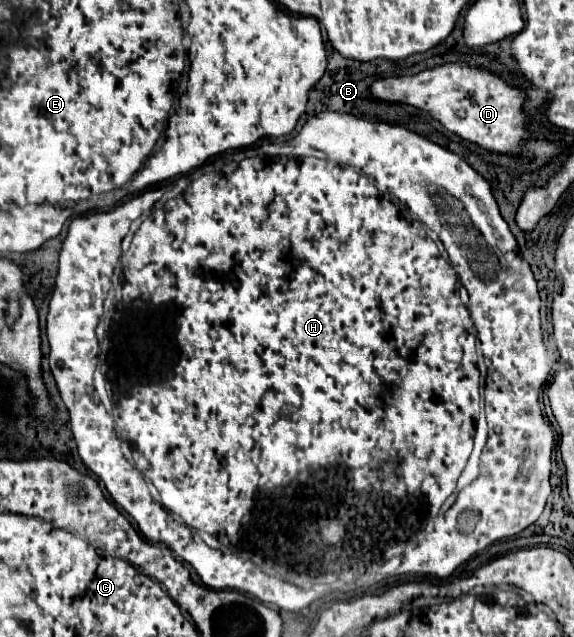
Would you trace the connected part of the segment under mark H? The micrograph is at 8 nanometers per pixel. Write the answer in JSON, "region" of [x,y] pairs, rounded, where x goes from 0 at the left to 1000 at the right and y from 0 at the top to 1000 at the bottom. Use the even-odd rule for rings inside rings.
{"region":[[[561,176],[561,179],[554,179],[554,182],[544,182],[544,185],[537,185],[537,192],[533,192],[533,195],[530,195],[530,198],[526,198],[526,204],[523,204],[523,207],[519,207],[519,210],[516,210],[516,214],[512,214],[512,217],[505,217],[505,220],[498,220],[498,223],[495,223],[495,229],[498,229],[498,239],[502,239],[502,242],[509,242],[509,245],[474,245],[474,248],[467,248],[467,245],[439,245],[439,248],[425,248],[425,251],[422,251],[422,254],[394,254],[394,257],[387,257],[387,261],[355,261],[355,264],[348,264],[348,267],[341,267],[341,270],[338,270],[338,273],[331,273],[331,276],[324,276],[324,279],[321,279],[321,283],[331,283],[331,286],[328,286],[328,292],[324,292],[324,295],[321,295],[321,298],[317,298],[317,301],[314,301],[314,305],[310,305],[310,308],[307,308],[307,311],[300,311],[300,314],[289,314],[289,317],[286,317],[286,323],[282,323],[282,327],[275,327],[275,330],[268,330],[268,333],[265,333],[265,336],[261,336],[261,339],[258,339],[258,342],[254,342],[254,345],[251,345],[251,349],[247,349],[247,352],[244,352],[244,358],[240,358],[240,361],[237,361],[237,364],[233,364],[233,374],[230,374],[230,383],[226,383],[226,392],[223,392],[223,396],[220,396],[220,399],[216,399],[216,402],[213,402],[213,421],[216,421],[216,443],[213,443],[213,449],[209,449],[209,455],[206,455],[206,465],[202,465],[202,471],[199,471],[199,490],[195,490],[195,496],[192,496],[192,499],[188,499],[188,512],[185,512],[185,524],[188,524],[188,534],[192,534],[192,546],[188,546],[188,553],[185,553],[185,575],[188,575],[188,581],[185,581],[185,597],[188,597],[188,600],[192,600],[192,603],[195,603],[195,615],[199,615],[199,641],[195,641],[195,653],[199,653],[199,659],[202,659],[202,675],[206,675],[206,681],[209,681],[209,684],[213,684],[213,688],[216,688],[216,691],[220,691],[220,694],[223,694],[223,697],[226,697],[226,703],[230,703],[230,710],[233,710],[233,722],[237,722],[237,735],[240,735],[240,738],[244,738],[244,741],[240,741],[240,738],[237,738],[237,735],[233,735],[233,732],[230,732],[230,728],[226,728],[226,725],[223,725],[223,722],[220,722],[220,719],[216,719],[216,713],[213,713],[213,706],[209,706],[209,691],[206,691],[206,684],[202,684],[202,675],[199,675],[199,659],[195,659],[195,653],[192,653],[192,650],[188,650],[188,647],[185,647],[185,641],[181,641],[181,634],[178,634],[178,631],[174,631],[174,625],[171,625],[171,615],[167,615],[167,612],[164,612],[164,606],[160,606],[160,587],[164,587],[164,578],[167,578],[167,556],[171,556],[171,534],[167,534],[167,521],[164,521],[164,518],[167,518],[167,509],[171,509],[171,499],[174,499],[174,493],[178,493],[178,474],[181,474],[181,468],[185,468],[185,462],[188,462],[188,452],[192,452],[192,436],[195,436],[195,427],[199,427],[199,422],[200,422],[200,419],[202,419],[202,418],[204,418],[204,414],[206,414],[206,408],[209,408],[209,399],[213,399],[213,392],[209,392],[209,380],[213,380],[213,374],[216,374],[216,370],[220,370],[220,364],[223,364],[223,358],[226,358],[226,352],[230,352],[230,349],[233,349],[233,345],[237,345],[237,342],[244,342],[244,339],[247,339],[247,336],[251,336],[251,333],[261,333],[261,330],[265,330],[265,320],[268,320],[268,317],[272,317],[272,314],[275,314],[275,308],[279,308],[279,295],[272,295],[272,298],[258,298],[258,301],[251,301],[251,305],[244,305],[244,308],[233,308],[233,311],[226,311],[226,314],[220,314],[220,317],[216,317],[216,320],[209,320],[209,323],[202,323],[202,327],[195,327],[195,330],[188,330],[188,333],[167,333],[167,336],[157,336],[157,339],[136,339],[136,342],[129,342],[129,345],[125,345],[125,352],[122,352],[122,361],[118,361],[118,370],[115,370],[115,377],[111,377],[111,386],[108,386],[108,396],[105,396],[105,414],[101,414],[101,430],[98,430],[98,446],[94,446],[94,458],[91,458],[91,468],[87,468],[87,490],[84,490],[84,512],[80,512],[80,524],[84,524],[84,537],[87,537],[87,556],[84,556],[84,565],[87,565],[87,581],[91,581],[91,590],[94,590],[94,597],[98,597],[98,606],[101,606],[101,615],[105,615],[105,625],[108,625],[108,631],[111,631],[111,634],[115,634],[115,641],[118,641],[118,647],[122,647],[122,669],[125,669],[125,681],[129,681],[129,691],[132,691],[132,700],[136,700],[136,713],[139,713],[139,719],[143,719],[143,722],[146,722],[146,728],[150,728],[150,732],[153,732],[153,735],[157,735],[157,738],[160,738],[160,741],[164,741],[164,744],[167,744],[167,747],[171,747],[171,750],[174,750],[174,754],[178,754],[178,757],[181,757],[181,763],[185,763],[185,769],[188,769],[188,772],[192,772],[192,779],[195,779],[195,785],[199,785],[199,788],[202,788],[202,791],[206,791],[206,794],[209,794],[209,797],[213,797],[213,801],[216,801],[216,804],[220,804],[220,807],[223,807],[223,810],[226,810],[226,813],[230,813],[230,816],[233,816],[233,819],[237,819],[237,823],[240,823],[240,832],[244,832],[244,835],[247,835],[247,838],[251,838],[251,841],[254,841],[254,845],[258,845],[258,848],[265,848],[265,851],[282,851],[282,854],[289,854],[289,857],[296,857],[296,860],[300,860],[300,863],[303,863],[303,867],[307,867],[307,870],[310,870],[310,873],[314,873],[314,876],[317,876],[317,879],[321,879],[321,882],[328,882],[328,885],[331,885],[331,889],[334,889],[334,892],[338,892],[338,895],[341,895],[341,901],[345,901],[345,904],[348,904],[348,911],[352,911],[352,914],[355,914],[355,917],[359,917],[359,920],[366,920],[366,923],[373,923],[373,926],[390,926],[390,923],[404,923],[404,926],[415,926],[415,929],[425,929],[425,932],[436,932],[436,936],[443,936],[443,939],[449,939],[449,942],[453,942],[453,945],[460,945],[460,948],[477,948],[477,951],[484,951],[484,954],[491,954],[491,958],[502,958],[502,961],[523,961],[523,958],[526,958],[526,954],[533,954],[533,951],[540,951],[540,948],[544,948],[544,945],[547,945],[547,942],[551,942],[551,939],[554,939],[554,932],[551,932],[551,929],[547,929],[547,926],[526,926],[526,923],[519,923],[519,920],[512,920],[512,917],[502,917],[502,914],[491,914],[491,911],[484,911],[484,907],[474,907],[474,904],[467,904],[467,901],[463,901],[463,898],[456,898],[456,895],[449,895],[449,892],[446,892],[446,885],[443,885],[443,882],[436,882],[436,879],[422,879],[422,876],[415,876],[415,873],[408,873],[408,870],[404,870],[404,873],[394,873],[394,870],[387,870],[387,867],[383,867],[383,863],[373,863],[373,860],[362,860],[362,857],[359,857],[359,851],[355,851],[355,848],[352,848],[352,845],[348,845],[348,838],[345,838],[345,835],[341,835],[341,832],[355,832],[355,835],[362,835],[362,838],[369,838],[369,841],[383,841],[383,838],[415,838],[415,832],[422,832],[422,816],[439,816],[439,832],[460,832],[460,838],[477,838],[477,841],[401,841],[401,854],[404,854],[404,857],[411,857],[411,860],[418,860],[418,863],[422,863],[422,860],[425,860],[425,863],[429,863],[429,867],[439,867],[439,870],[449,870],[449,873],[456,873],[456,876],[467,876],[467,879],[474,879],[474,882],[481,882],[481,885],[488,885],[488,889],[498,889],[498,892],[502,892],[502,895],[512,895],[512,898],[519,898],[519,901],[523,901],[523,904],[530,904],[530,907],[537,907],[537,911],[561,911],[561,914],[564,914],[564,911],[568,911],[568,904],[570,904],[570,901],[571,901],[571,903],[573,903],[573,901],[584,901],[584,903],[585,903],[585,906],[587,906],[587,907],[584,907],[584,909],[585,909],[585,931],[589,931],[589,928],[618,928],[618,926],[620,926],[620,928],[622,928],[622,926],[632,926],[632,925],[639,925],[639,923],[643,923],[643,922],[645,922],[645,920],[648,920],[648,918],[653,918],[653,917],[657,917],[657,915],[660,915],[660,914],[664,914],[664,912],[667,912],[667,911],[671,911],[671,909],[672,909],[672,907],[676,907],[676,906],[681,906],[681,904],[678,904],[678,903],[679,903],[679,901],[678,901],[678,900],[679,900],[679,898],[676,898],[676,896],[679,896],[679,895],[683,895],[683,893],[681,893],[681,892],[683,892],[683,887],[681,887],[681,885],[671,885],[671,887],[669,887],[669,882],[676,882],[676,879],[679,879],[679,876],[686,876],[686,873],[693,873],[693,870],[700,870],[700,863],[704,863],[704,857],[707,857],[707,851],[711,851],[711,848],[714,848],[714,841],[721,841],[721,838],[725,838],[725,835],[726,835],[726,840],[723,840],[723,841],[726,841],[726,843],[721,843],[721,845],[720,845],[720,860],[718,860],[718,863],[714,863],[714,867],[707,867],[707,870],[704,870],[704,879],[700,879],[700,885],[697,885],[697,898],[693,898],[693,901],[739,901],[739,904],[760,904],[760,907],[777,907],[777,904],[784,904],[784,901],[787,901],[787,898],[791,898],[791,895],[794,895],[794,892],[798,892],[798,889],[801,889],[801,885],[808,885],[808,882],[812,882],[812,879],[815,879],[815,876],[819,876],[819,873],[822,873],[822,870],[829,870],[829,867],[836,867],[836,863],[843,863],[843,860],[847,860],[847,857],[854,857],[854,854],[861,854],[861,851],[864,851],[864,848],[875,848],[875,845],[889,845],[889,841],[895,841],[895,838],[902,838],[902,835],[909,835],[909,832],[913,832],[913,829],[920,829],[920,826],[923,826],[923,823],[930,823],[930,819],[934,819],[934,816],[937,816],[937,810],[941,810],[941,807],[944,807],[944,801],[948,801],[948,791],[951,791],[951,782],[955,782],[955,776],[958,776],[958,769],[962,769],[962,766],[958,766],[958,713],[962,713],[962,700],[965,700],[965,678],[962,678],[962,672],[958,672],[958,666],[955,666],[955,662],[951,662],[951,659],[948,659],[948,653],[944,653],[944,644],[941,644],[941,634],[937,634],[937,619],[941,619],[941,609],[944,609],[944,603],[948,603],[948,601],[951,601],[951,600],[953,600],[953,598],[955,598],[955,597],[956,597],[956,595],[953,595],[953,593],[955,593],[955,590],[958,590],[958,589],[955,589],[955,587],[958,587],[958,586],[960,586],[960,587],[962,587],[962,584],[960,584],[960,576],[958,576],[958,568],[960,568],[960,567],[962,567],[962,565],[970,565],[970,564],[972,564],[972,562],[970,562],[970,556],[969,556],[969,553],[970,553],[970,548],[969,548],[969,545],[965,545],[965,543],[960,543],[960,542],[958,542],[958,540],[953,540],[953,538],[951,538],[951,535],[949,535],[949,534],[948,534],[948,531],[946,531],[946,524],[944,524],[944,515],[941,515],[941,493],[937,493],[937,487],[941,487],[941,465],[937,465],[937,452],[934,452],[934,440],[930,440],[930,433],[927,433],[927,424],[923,424],[923,418],[920,418],[920,411],[916,411],[916,408],[913,408],[913,405],[909,405],[909,402],[906,402],[906,396],[902,396],[902,383],[899,383],[899,374],[895,374],[895,370],[892,370],[892,364],[889,364],[889,358],[885,358],[885,352],[882,352],[882,349],[878,349],[878,342],[875,342],[875,339],[871,339],[871,330],[868,330],[868,320],[864,320],[864,314],[861,314],[861,308],[857,308],[857,301],[854,301],[854,292],[850,292],[850,286],[847,286],[847,283],[843,283],[843,279],[840,279],[840,276],[836,276],[836,273],[833,273],[833,270],[829,270],[829,267],[826,267],[826,264],[822,264],[822,261],[819,261],[819,257],[815,257],[815,254],[812,254],[812,251],[805,251],[805,248],[801,248],[801,245],[794,245],[794,242],[791,242],[791,239],[784,239],[784,235],[777,235],[777,232],[770,232],[770,229],[763,229],[763,226],[756,226],[756,223],[749,223],[749,220],[742,220],[742,217],[735,217],[735,214],[732,214],[732,210],[721,210],[721,207],[714,207],[714,204],[707,204],[707,201],[700,201],[700,198],[679,198],[679,195],[669,195],[669,192],[641,192],[641,188],[631,188],[631,185],[620,185],[620,182],[613,182],[613,179],[610,179],[610,182],[606,182],[606,179],[589,179],[589,176]],[[735,352],[742,352],[742,355],[746,355],[746,358],[749,358],[749,361],[753,361],[753,364],[760,364],[760,367],[763,367],[763,374],[767,374],[767,380],[770,380],[770,383],[774,383],[774,389],[777,389],[777,396],[780,396],[780,405],[784,405],[784,414],[787,414],[787,418],[780,418],[780,411],[777,411],[777,408],[774,408],[774,405],[770,405],[770,402],[767,402],[767,392],[763,392],[763,386],[760,386],[760,383],[756,383],[756,377],[753,377],[753,374],[749,374],[749,370],[746,370],[746,367],[742,367],[742,361],[739,361],[739,355],[735,355]],[[300,421],[303,421],[303,424],[317,424],[317,433],[314,433],[314,436],[317,436],[317,477],[307,477],[307,440],[303,440],[303,433],[307,433],[307,436],[310,436],[310,430],[303,430],[303,427],[296,427],[296,424],[300,424]],[[798,436],[801,436],[801,443],[805,443],[805,449],[808,449],[808,452],[812,452],[812,455],[815,455],[815,468],[819,468],[819,471],[815,471],[815,487],[819,487],[819,493],[815,493],[815,487],[812,487],[812,480],[808,480],[808,477],[805,477],[805,471],[801,471],[801,465],[798,465]],[[840,462],[847,462],[847,465],[850,465],[850,471],[854,471],[854,468],[857,468],[857,462],[864,462],[864,465],[868,465],[868,471],[882,471],[882,477],[840,477]],[[826,512],[829,512],[829,518],[833,518],[833,534],[836,534],[836,546],[840,546],[840,556],[843,556],[843,571],[847,571],[847,615],[843,615],[843,628],[847,628],[847,656],[850,656],[850,672],[854,672],[854,675],[850,675],[850,697],[861,697],[861,703],[857,703],[857,706],[854,706],[854,703],[847,703],[847,706],[843,706],[843,713],[840,713],[840,735],[836,735],[836,747],[833,747],[833,719],[836,719],[836,710],[840,710],[840,703],[843,703],[843,697],[847,697],[847,659],[843,659],[843,656],[840,656],[840,662],[833,662],[833,669],[829,669],[829,656],[833,656],[833,650],[836,650],[836,590],[833,590],[833,575],[829,575],[829,534],[826,534]],[[892,716],[899,716],[899,719],[895,719],[895,722],[906,722],[906,725],[909,725],[909,728],[906,728],[906,738],[902,738],[902,747],[889,747],[889,719],[892,719]],[[801,744],[805,744],[805,757],[822,757],[822,754],[819,754],[819,750],[822,750],[822,747],[826,747],[826,750],[829,750],[829,747],[833,747],[833,750],[829,750],[829,754],[826,754],[826,757],[822,757],[822,760],[819,760],[819,763],[812,763],[812,766],[808,766],[808,769],[801,769],[801,772],[798,772],[798,779],[794,779],[794,788],[791,788],[791,791],[787,791],[787,794],[784,794],[784,797],[780,797],[780,801],[777,801],[777,807],[774,807],[774,810],[770,810],[770,813],[767,813],[767,816],[763,816],[763,819],[761,819],[761,815],[763,815],[763,813],[765,813],[765,812],[768,812],[768,810],[765,810],[765,808],[763,808],[763,810],[760,810],[760,807],[763,807],[763,801],[767,801],[767,794],[770,794],[770,791],[774,791],[774,785],[777,785],[777,782],[780,782],[780,779],[784,779],[784,776],[787,776],[787,772],[791,772],[791,766],[794,766],[794,754],[798,754],[798,747],[801,747]],[[477,848],[512,848],[512,854],[526,854],[526,860],[554,860],[554,870],[519,870],[519,867],[512,867],[512,857],[477,857]],[[568,882],[582,882],[582,884],[580,884],[580,887],[582,887],[582,898],[570,898],[570,900],[568,900]]]}

